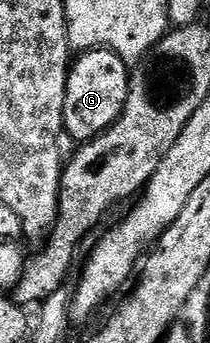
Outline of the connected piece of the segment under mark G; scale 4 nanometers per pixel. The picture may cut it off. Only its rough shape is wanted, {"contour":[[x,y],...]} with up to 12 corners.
{"contour":[[100,48],[67,75],[63,129],[86,144],[123,116],[129,64]]}

